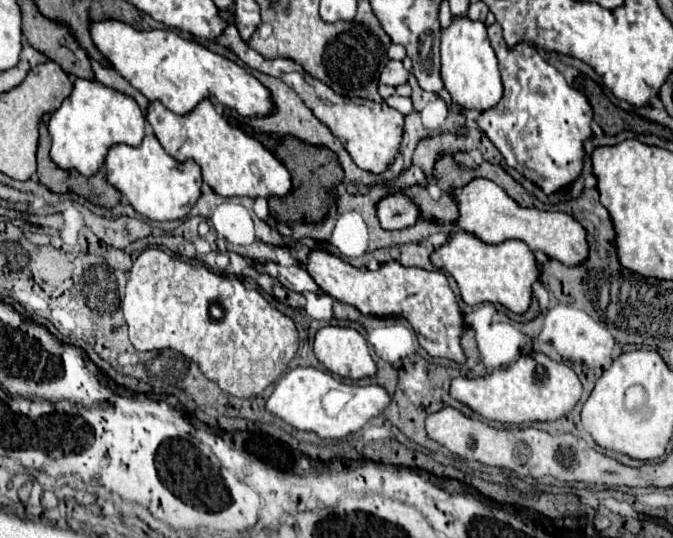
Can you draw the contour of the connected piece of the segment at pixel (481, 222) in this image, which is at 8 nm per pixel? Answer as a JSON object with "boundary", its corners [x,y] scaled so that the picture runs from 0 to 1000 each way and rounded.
{"boundary":[[[704,333],[692,348],[678,355],[678,374],[684,385],[681,422],[707,437],[719,452],[746,452],[755,444],[773,444],[788,463],[799,463],[817,481],[829,481],[838,493],[865,493],[874,481],[871,426],[847,400],[826,392],[779,388],[764,370],[758,370],[749,351],[725,333]]]}

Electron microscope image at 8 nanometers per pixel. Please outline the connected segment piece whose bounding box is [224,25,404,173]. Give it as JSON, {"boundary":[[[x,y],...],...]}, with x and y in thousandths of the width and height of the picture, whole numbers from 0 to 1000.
{"boundary":[[[339,46],[339,54],[333,58],[333,72],[342,84],[342,91],[374,128],[413,143],[419,147],[428,162],[434,162],[446,184],[455,191],[455,199],[493,243],[496,255],[505,258],[505,266],[511,270],[511,277],[520,284],[520,292],[526,296],[526,303],[550,322],[568,322],[574,318],[585,296],[591,292],[591,277],[597,266],[597,243],[600,243],[600,217],[588,206],[579,203],[574,191],[550,191],[550,188],[532,188],[529,191],[514,191],[511,180],[499,177],[493,165],[487,165],[487,158],[481,158],[478,151],[470,151],[467,143],[461,143],[458,136],[452,136],[452,128],[446,121],[440,121],[440,113],[428,113],[428,110],[392,110],[386,106],[386,99],[380,99],[377,91],[371,91],[354,65],[348,46]]]}

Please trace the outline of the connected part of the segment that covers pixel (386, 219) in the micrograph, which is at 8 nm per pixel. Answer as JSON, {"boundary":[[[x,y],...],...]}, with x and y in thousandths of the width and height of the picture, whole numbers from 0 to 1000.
{"boundary":[[[585,359],[562,377],[562,407],[568,426],[600,426],[618,414],[621,407],[618,381],[597,359]]]}

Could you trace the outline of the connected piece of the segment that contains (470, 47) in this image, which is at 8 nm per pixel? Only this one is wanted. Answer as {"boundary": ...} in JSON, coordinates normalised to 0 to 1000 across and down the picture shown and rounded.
{"boundary":[[[675,32],[666,54],[657,54],[657,125],[654,143],[660,165],[669,173],[672,191],[684,199],[684,210],[692,206],[722,206],[740,195],[746,184],[746,151],[740,132],[740,110],[725,76],[722,46],[713,39],[695,39],[692,32]]]}

